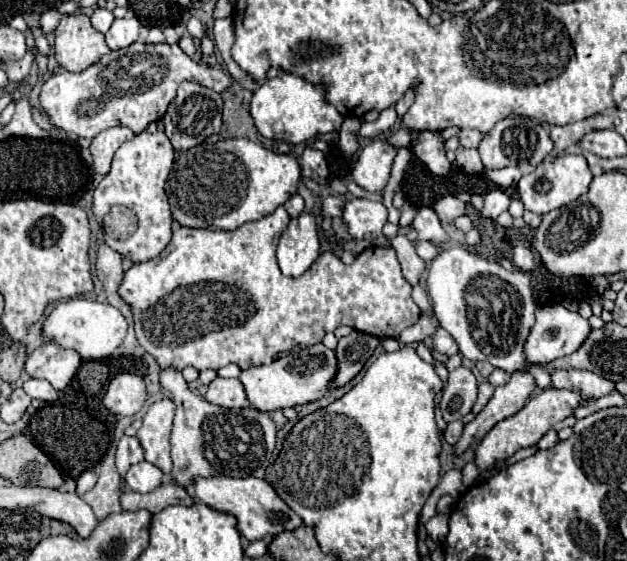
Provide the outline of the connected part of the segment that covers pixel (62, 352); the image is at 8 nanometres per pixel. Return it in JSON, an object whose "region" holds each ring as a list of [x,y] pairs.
{"region":[[[55,342],[39,346],[25,364],[25,370],[33,378],[49,380],[57,390],[63,390],[71,384],[73,376],[81,366],[81,358],[75,350],[63,348]]]}

